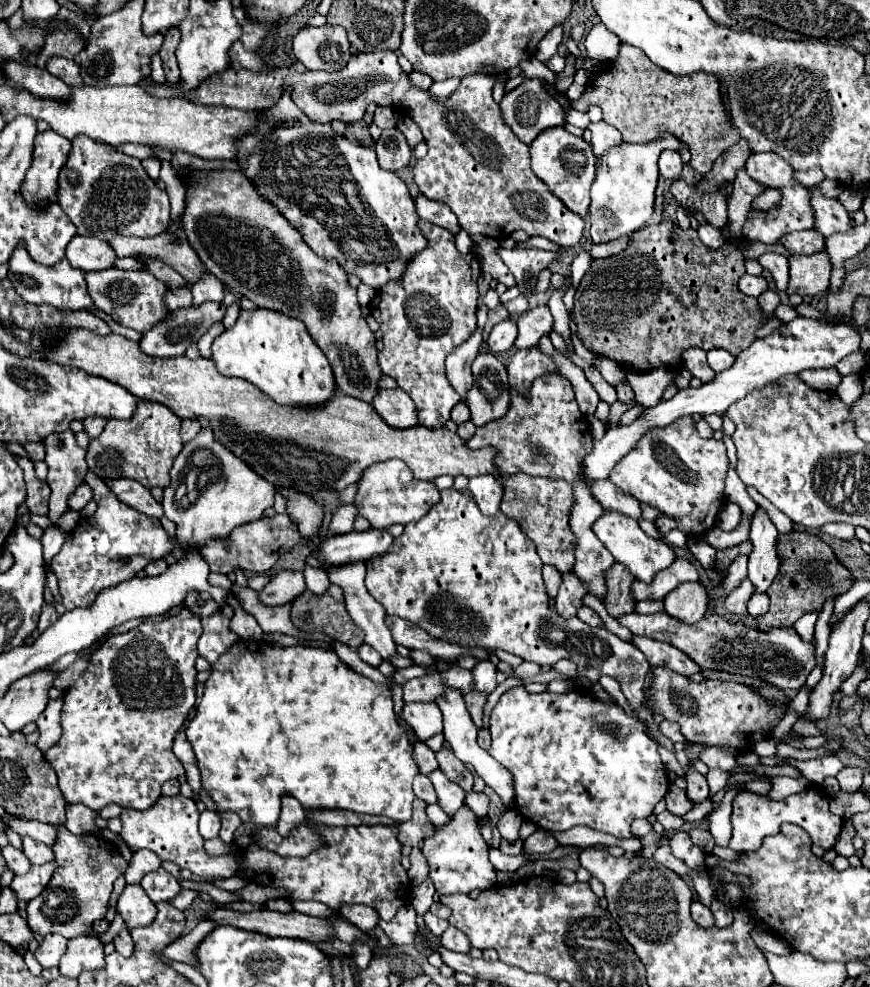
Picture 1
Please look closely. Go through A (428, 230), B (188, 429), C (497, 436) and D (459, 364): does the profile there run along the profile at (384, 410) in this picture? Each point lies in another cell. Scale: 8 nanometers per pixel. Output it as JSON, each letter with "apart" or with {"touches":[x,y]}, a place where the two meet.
{"A":{"touches":[411,400]},"B":"apart","C":"apart","D":"apart"}

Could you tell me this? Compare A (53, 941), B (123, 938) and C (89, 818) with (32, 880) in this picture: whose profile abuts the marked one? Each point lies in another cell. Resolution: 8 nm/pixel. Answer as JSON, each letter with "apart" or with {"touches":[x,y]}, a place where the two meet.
{"A":"apart","B":"apart","C":"apart"}

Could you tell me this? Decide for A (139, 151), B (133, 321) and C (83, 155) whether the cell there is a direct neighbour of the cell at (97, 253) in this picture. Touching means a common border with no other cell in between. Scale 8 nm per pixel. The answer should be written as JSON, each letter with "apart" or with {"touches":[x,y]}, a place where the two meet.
{"A":"apart","B":{"touches":[99,270]},"C":{"touches":[93,236]}}

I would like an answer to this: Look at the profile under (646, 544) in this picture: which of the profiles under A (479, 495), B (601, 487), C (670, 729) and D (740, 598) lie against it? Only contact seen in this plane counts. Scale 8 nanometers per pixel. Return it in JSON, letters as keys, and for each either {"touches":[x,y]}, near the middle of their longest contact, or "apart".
{"A":"apart","B":{"touches":[622,514]},"C":"apart","D":"apart"}

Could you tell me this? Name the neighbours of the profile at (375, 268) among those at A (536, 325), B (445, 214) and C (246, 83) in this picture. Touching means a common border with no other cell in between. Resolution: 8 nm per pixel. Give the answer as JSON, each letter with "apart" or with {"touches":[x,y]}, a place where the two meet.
{"A":"apart","B":{"touches":[415,209]},"C":{"touches":[295,104]}}

